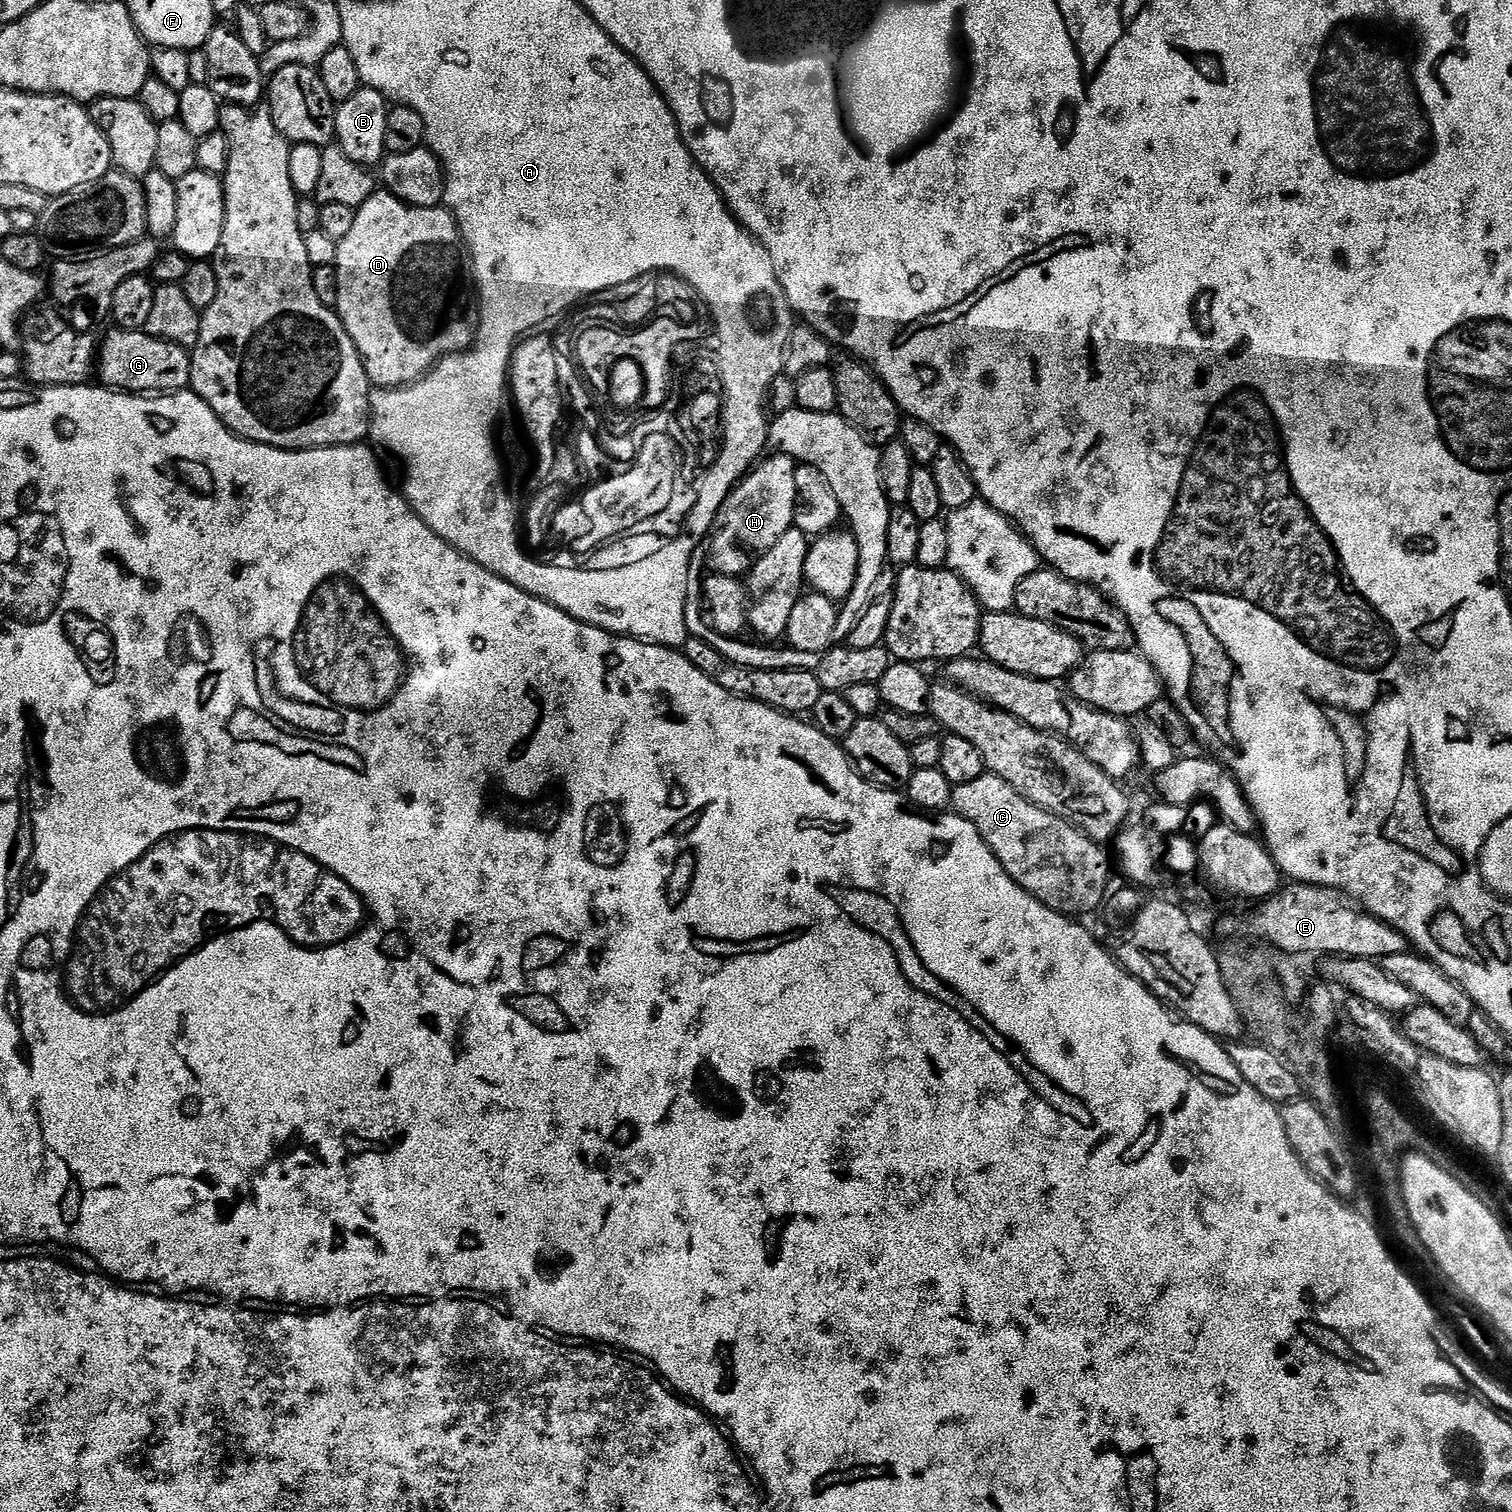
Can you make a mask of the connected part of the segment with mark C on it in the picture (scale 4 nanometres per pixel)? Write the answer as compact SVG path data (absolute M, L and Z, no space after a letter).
M985 774L982 778L974 778L974 782L955 785L952 789L952 808L957 816L966 818L982 834L986 846L1004 863L1005 870L1032 895L1050 910L1061 912L1063 916L1084 918L1087 912L1095 913L1109 895L1108 888L1108 856L1101 845L1081 832L1073 824L1067 824L1062 818L1034 806L1014 786L1002 782L1002 778Z

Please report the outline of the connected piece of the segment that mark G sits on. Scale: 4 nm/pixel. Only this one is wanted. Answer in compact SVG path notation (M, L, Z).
M112 330L98 348L98 380L103 387L133 394L182 392L192 382L192 354L189 349L154 338L144 330Z

